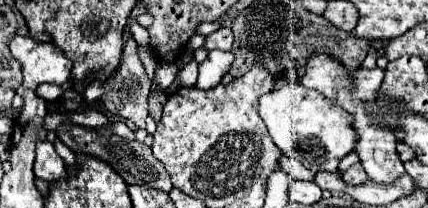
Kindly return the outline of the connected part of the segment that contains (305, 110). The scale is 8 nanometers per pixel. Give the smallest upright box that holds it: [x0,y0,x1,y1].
[258,83,356,173]

